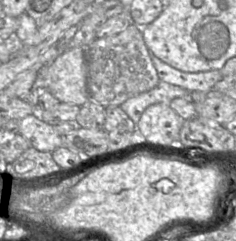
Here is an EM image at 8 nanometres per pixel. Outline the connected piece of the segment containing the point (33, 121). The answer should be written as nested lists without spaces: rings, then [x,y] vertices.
[[[39,114],[28,115],[18,121],[18,133],[30,141],[31,146],[41,152],[53,152],[63,146],[63,138],[54,126],[42,121]]]

